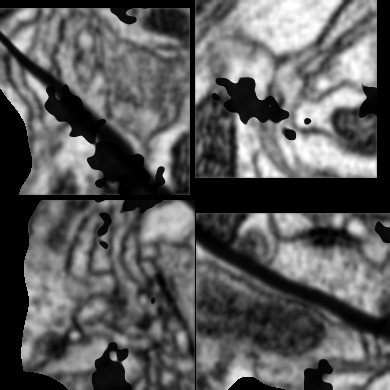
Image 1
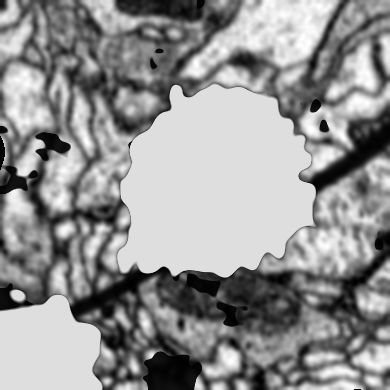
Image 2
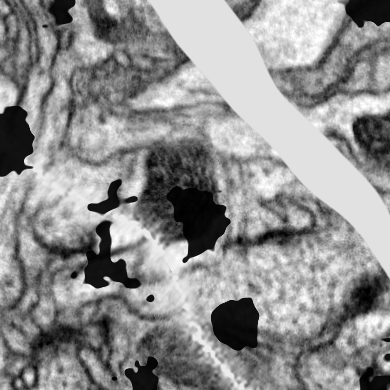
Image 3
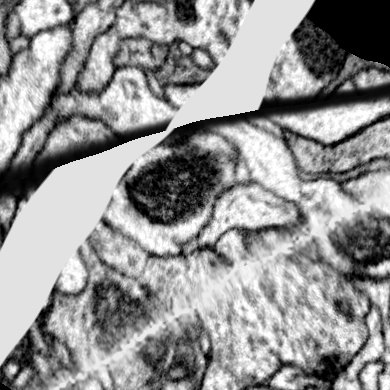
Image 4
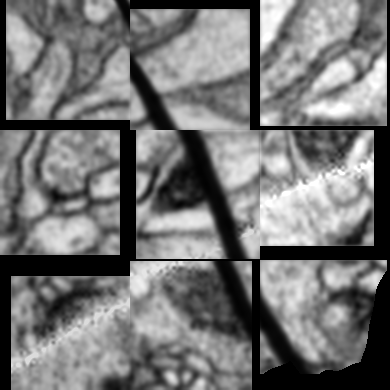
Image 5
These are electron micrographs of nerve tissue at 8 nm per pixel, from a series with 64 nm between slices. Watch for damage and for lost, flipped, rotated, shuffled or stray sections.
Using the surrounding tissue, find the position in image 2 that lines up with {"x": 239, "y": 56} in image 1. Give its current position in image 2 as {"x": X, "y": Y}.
{"x": 246, "y": 65}

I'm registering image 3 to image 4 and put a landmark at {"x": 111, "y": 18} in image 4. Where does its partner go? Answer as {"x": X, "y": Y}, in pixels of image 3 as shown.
{"x": 54, "y": 69}

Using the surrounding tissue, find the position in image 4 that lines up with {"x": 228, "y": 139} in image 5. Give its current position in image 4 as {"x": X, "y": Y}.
{"x": 258, "y": 182}

